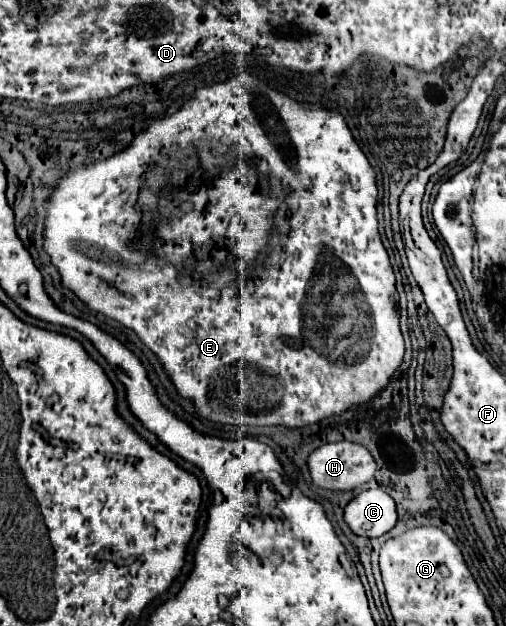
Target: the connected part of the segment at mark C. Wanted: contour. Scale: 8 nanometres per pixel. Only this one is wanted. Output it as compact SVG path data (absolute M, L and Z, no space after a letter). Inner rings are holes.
M381 488L363 490L347 504L345 522L359 536L383 536L397 522L395 500Z

